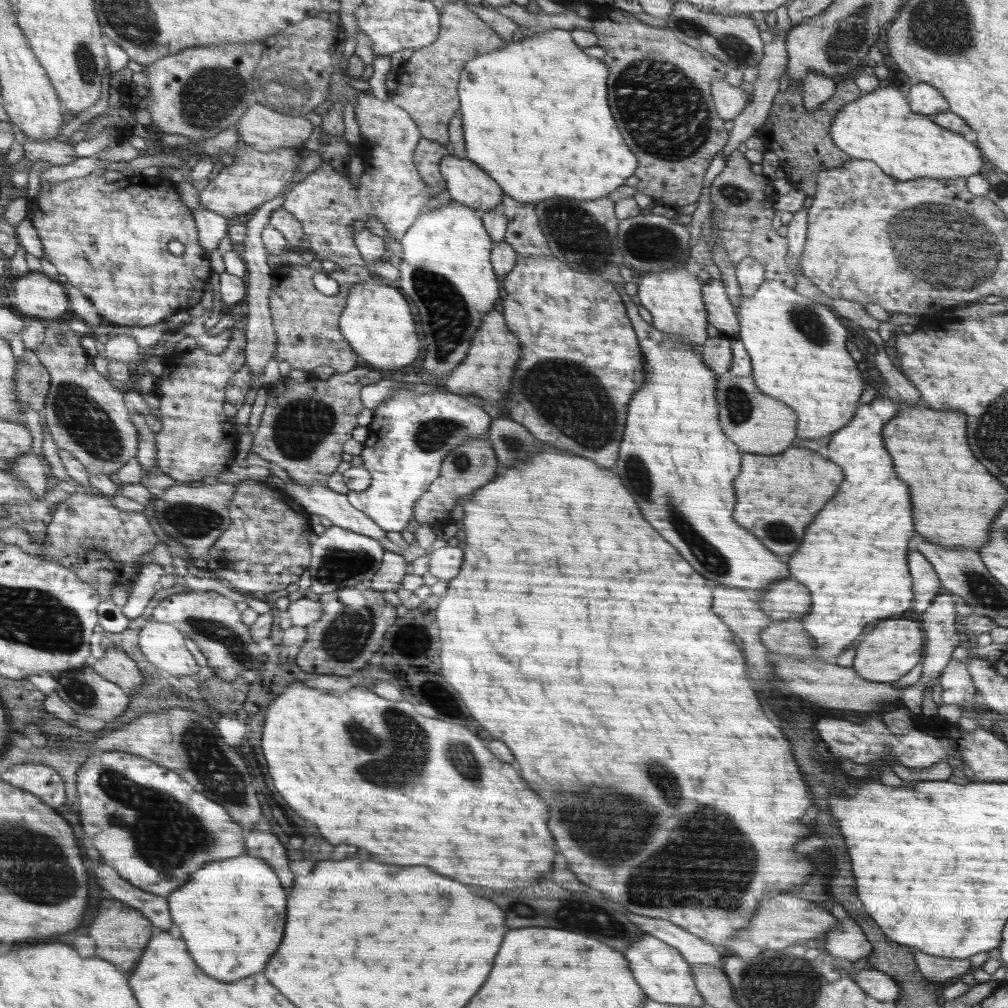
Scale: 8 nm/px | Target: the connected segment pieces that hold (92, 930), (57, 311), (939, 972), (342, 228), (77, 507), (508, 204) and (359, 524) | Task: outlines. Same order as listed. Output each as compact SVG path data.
M107 894L100 898L98 910L94 912L92 922L88 924L88 936L92 936L96 942L95 956L108 960L120 970L129 973L135 970L137 962L143 956L145 947L148 946L156 930L156 926L142 912L130 908Z
M29 272L16 278L14 288L10 300L28 319L39 319L47 324L69 312L64 288L48 275Z
M917 948L913 951L913 959L918 970L930 984L935 981L946 981L950 978L960 977L973 970L970 966L970 959L932 956Z
M358 92L356 97L357 105L354 106L355 118L360 130L361 142L354 147L354 153L362 152L365 161L363 173L360 177L360 186L358 189L349 181L348 172L340 175L330 163L322 163L314 172L306 176L302 182L293 186L284 198L282 208L291 212L303 225L305 238L310 239L310 252L315 254L315 258L322 260L332 260L341 267L362 266L369 269L367 261L360 256L359 249L355 245L355 231L351 229L356 220L378 219L387 228L387 231L399 241L415 224L423 208L428 206L432 193L427 184L424 184L419 175L419 169L415 167L414 154L419 140L423 134L418 132L416 122L412 121L410 113L400 108L392 101L382 101L375 97L368 96L364 92Z
M77 491L57 505L56 511L52 513L52 521L47 525L46 541L42 544L39 556L44 560L72 568L80 580L92 586L98 586L98 569L122 568L110 572L115 576L116 586L130 592L141 569L142 555L152 551L159 542L145 514L124 512L116 508L111 499L103 494L94 495Z
M503 194L500 210L508 219L505 241L524 258L552 254L539 225L533 203L520 203Z
M293 478L285 484L285 492L299 505L302 505L308 512L312 512L312 514L317 514L319 516L325 516L328 520L331 520L334 525L339 526L340 528L345 528L346 530L351 530L352 532L358 532L374 538L374 540L380 543L385 551L395 552L396 554L403 556L407 561L413 561L428 553L425 549L418 547L416 542L410 544L410 548L400 548L400 546L396 546L394 542L390 542L386 537L386 531L382 529L379 524L376 524L376 521L372 520L372 517L369 517L365 512L360 512L360 509L357 509L355 505L352 505L351 501L348 500L348 496L344 493L334 492L331 488L322 486L321 484L302 486L299 482L293 480Z

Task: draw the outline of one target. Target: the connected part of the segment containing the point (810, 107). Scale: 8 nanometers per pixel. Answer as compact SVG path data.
M810 71L797 85L801 88L803 105L808 112L818 110L822 104L828 103L837 82L826 75Z

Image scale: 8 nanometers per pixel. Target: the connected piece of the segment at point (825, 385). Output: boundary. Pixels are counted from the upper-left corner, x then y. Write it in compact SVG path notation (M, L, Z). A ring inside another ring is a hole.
M765 280L752 296L739 299L738 339L750 355L751 377L762 394L796 410L798 438L822 438L850 424L864 382L846 350L848 332L832 310L778 280Z

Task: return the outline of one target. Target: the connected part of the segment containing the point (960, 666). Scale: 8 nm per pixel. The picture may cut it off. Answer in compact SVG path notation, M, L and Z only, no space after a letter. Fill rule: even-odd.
M951 659L938 682L942 685L944 703L960 703L963 708L971 709L977 688L970 678L966 663Z

